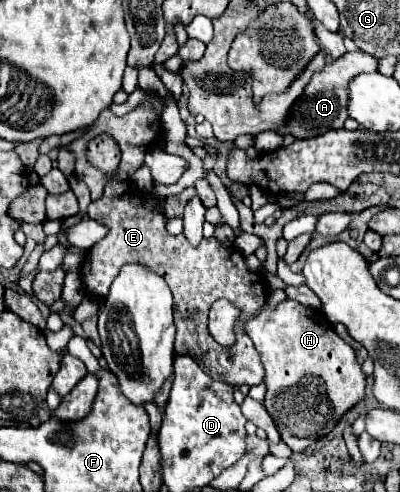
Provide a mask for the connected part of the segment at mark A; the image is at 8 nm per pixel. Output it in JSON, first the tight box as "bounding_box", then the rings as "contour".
{"bounding_box":[275,50,377,140],"contour":[[[357,50],[357,52],[347,52],[341,58],[333,60],[331,64],[325,64],[323,70],[315,72],[307,84],[307,88],[303,90],[301,98],[295,100],[295,104],[291,106],[287,120],[283,126],[279,126],[275,132],[281,136],[295,136],[297,140],[301,138],[313,138],[319,134],[325,134],[329,130],[337,130],[343,126],[343,122],[347,120],[347,112],[345,112],[345,102],[347,102],[347,82],[361,74],[361,72],[373,72],[377,70],[377,58]]]}

